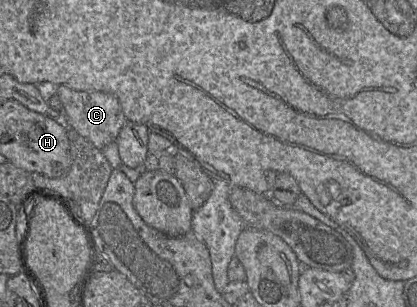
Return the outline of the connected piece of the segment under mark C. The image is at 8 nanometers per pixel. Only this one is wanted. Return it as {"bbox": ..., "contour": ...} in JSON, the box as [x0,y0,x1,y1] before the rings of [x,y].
{"bbox":[56,85,126,150],"contour":[[[59,85],[56,95],[62,104],[64,123],[68,129],[89,140],[99,150],[111,142],[116,142],[126,118],[114,95],[101,91],[78,91],[66,85]]]}

